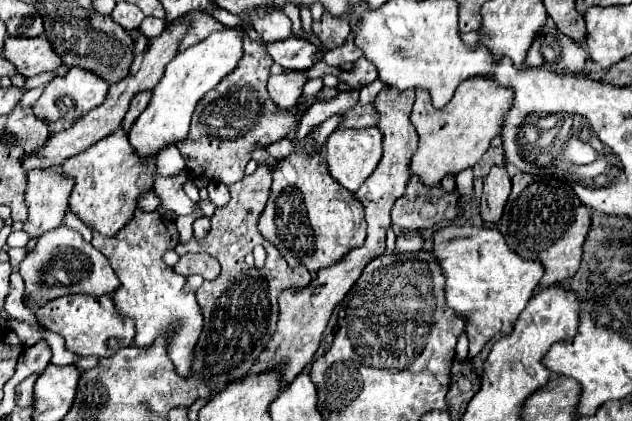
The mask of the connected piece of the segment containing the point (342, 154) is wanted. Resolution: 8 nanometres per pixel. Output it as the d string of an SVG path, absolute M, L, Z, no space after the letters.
M370 126L370 128L338 128L334 130L328 140L326 140L326 162L328 162L328 170L330 174L350 192L356 192L360 188L360 182L364 182L376 168L376 164L380 162L382 156L382 142L384 136L382 132L378 132L378 128Z

